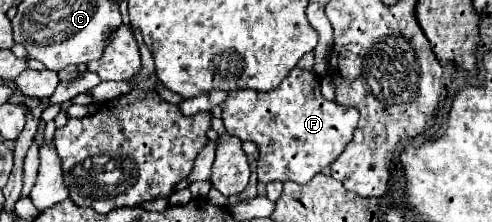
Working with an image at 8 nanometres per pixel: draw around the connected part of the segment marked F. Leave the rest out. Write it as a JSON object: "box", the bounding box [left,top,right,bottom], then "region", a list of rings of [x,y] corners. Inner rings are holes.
{"box":[220,67,358,183],"region":[[[294,67],[284,81],[264,93],[264,91],[230,91],[228,99],[220,105],[222,107],[222,121],[230,135],[240,137],[242,141],[252,141],[260,149],[260,165],[258,165],[258,179],[264,183],[270,181],[296,181],[296,183],[308,183],[316,173],[320,173],[324,167],[328,167],[346,147],[346,143],[352,139],[352,133],[358,125],[358,111],[340,107],[334,101],[326,101],[320,93],[320,81],[314,73],[304,71],[300,67]]]}

